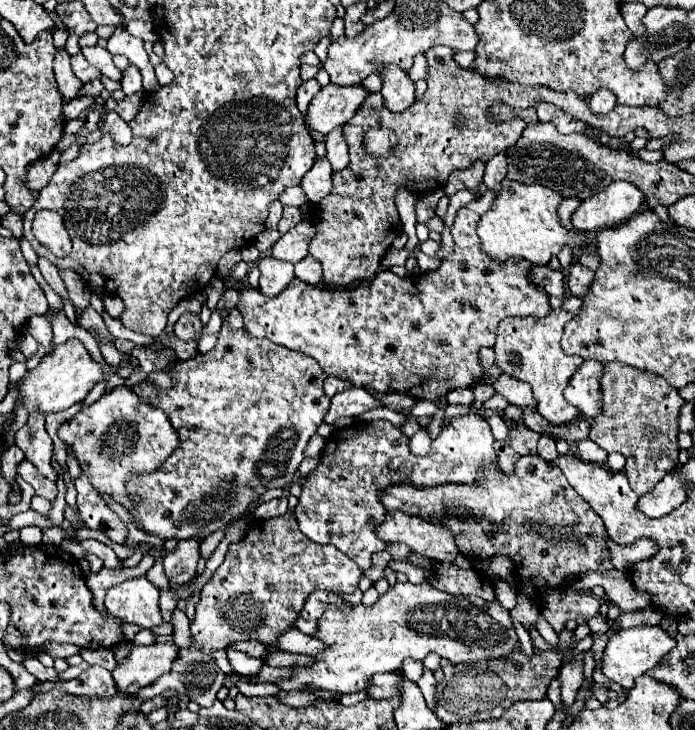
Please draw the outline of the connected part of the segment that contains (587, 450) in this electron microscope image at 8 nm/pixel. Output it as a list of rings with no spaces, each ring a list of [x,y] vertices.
[[[583,439],[583,441],[577,445],[577,451],[579,451],[581,459],[587,459],[587,463],[589,463],[589,461],[591,461],[591,463],[599,463],[599,465],[605,465],[605,463],[607,463],[607,453],[605,453],[599,445],[591,443],[591,439]]]

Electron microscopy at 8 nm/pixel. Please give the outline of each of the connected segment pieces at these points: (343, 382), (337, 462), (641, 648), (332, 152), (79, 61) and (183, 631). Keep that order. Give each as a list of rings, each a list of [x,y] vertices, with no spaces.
[[[327,377],[325,379],[325,393],[329,395],[329,397],[333,397],[335,393],[339,393],[339,391],[345,391],[345,389],[349,389],[351,387],[351,383],[347,383],[347,379],[339,379],[339,377]]]
[[[471,413],[455,419],[461,419],[459,425],[449,425],[449,423],[443,425],[439,439],[435,439],[429,455],[424,457],[411,455],[409,437],[405,437],[405,433],[401,433],[389,421],[369,421],[369,423],[355,421],[353,425],[339,429],[333,439],[329,437],[325,441],[317,467],[307,475],[303,483],[303,491],[295,507],[295,517],[301,533],[315,543],[335,545],[339,551],[351,557],[363,571],[367,571],[371,567],[371,555],[387,547],[385,541],[375,537],[375,527],[379,527],[379,523],[383,523],[387,515],[387,509],[379,499],[379,493],[383,493],[387,485],[411,483],[415,487],[425,487],[425,485],[437,485],[437,483],[475,483],[483,467],[495,467],[497,471],[501,471],[497,465],[497,453],[493,449],[495,437],[491,433],[489,423]]]
[[[661,625],[653,627],[637,627],[637,629],[619,629],[607,643],[605,655],[603,655],[603,673],[621,685],[623,689],[631,689],[635,685],[635,679],[639,675],[647,675],[653,667],[657,667],[671,649],[675,649],[675,639],[665,631]]]
[[[335,129],[335,131],[329,133],[327,143],[325,143],[325,147],[327,147],[327,161],[331,163],[333,173],[345,169],[345,165],[349,161],[349,157],[347,157],[347,143],[343,143],[343,141],[345,139],[341,135],[341,129]]]
[[[79,53],[79,55],[73,55],[71,57],[71,67],[73,67],[73,73],[83,81],[83,83],[89,83],[89,81],[95,81],[95,79],[101,79],[101,73],[87,63],[87,59]]]
[[[173,609],[171,623],[173,623],[173,639],[175,639],[175,645],[177,647],[189,647],[191,645],[191,641],[189,641],[191,631],[189,631],[187,615],[181,609]]]

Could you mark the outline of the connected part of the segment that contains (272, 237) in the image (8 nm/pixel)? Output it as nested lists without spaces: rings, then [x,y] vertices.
[[[265,229],[263,233],[259,233],[255,237],[255,247],[261,251],[261,253],[267,253],[271,251],[271,247],[277,243],[277,239],[281,237],[281,233],[277,229]]]

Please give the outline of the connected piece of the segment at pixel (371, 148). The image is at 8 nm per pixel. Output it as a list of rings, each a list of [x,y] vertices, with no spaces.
[[[369,127],[363,133],[363,149],[365,153],[369,153],[371,157],[387,157],[389,151],[393,151],[397,147],[397,135],[395,131],[387,129],[387,127]]]

